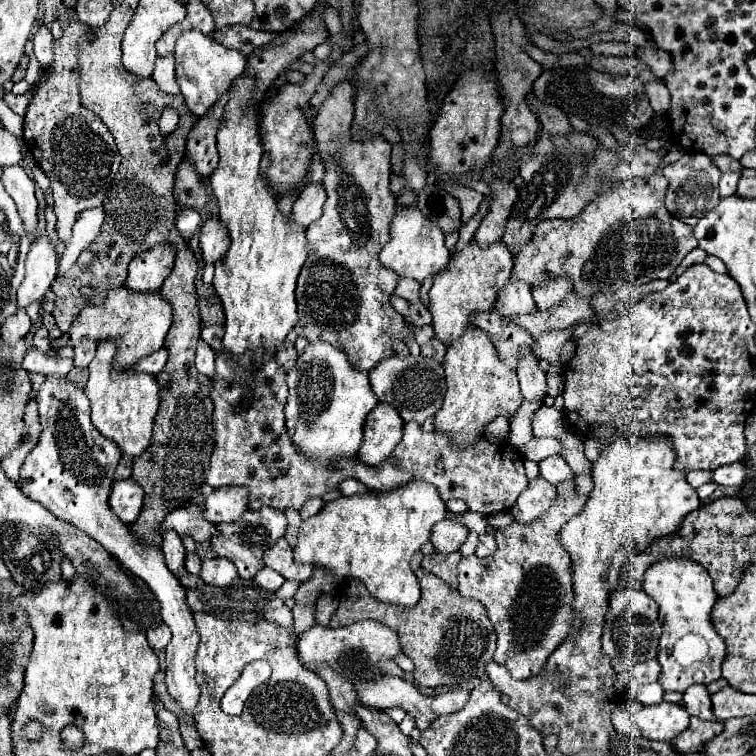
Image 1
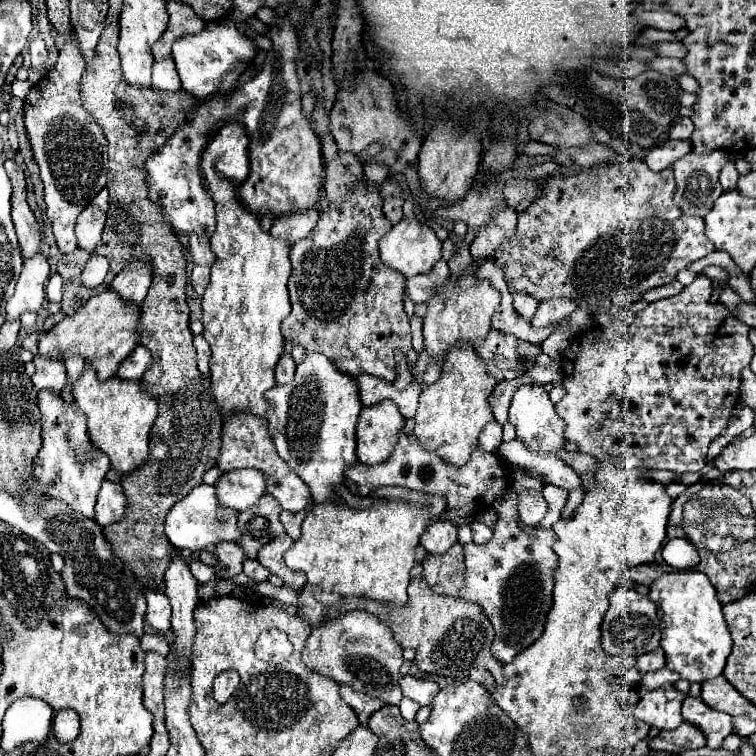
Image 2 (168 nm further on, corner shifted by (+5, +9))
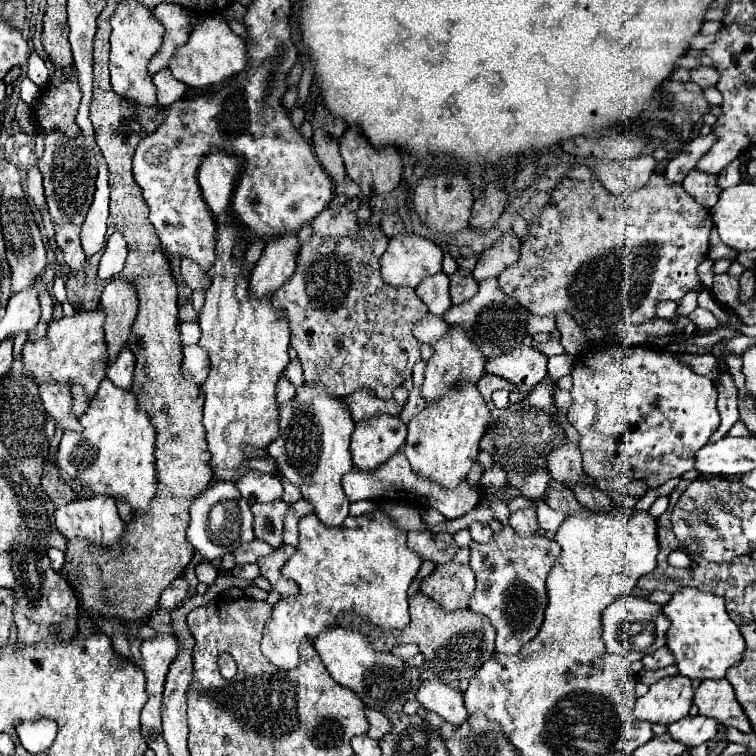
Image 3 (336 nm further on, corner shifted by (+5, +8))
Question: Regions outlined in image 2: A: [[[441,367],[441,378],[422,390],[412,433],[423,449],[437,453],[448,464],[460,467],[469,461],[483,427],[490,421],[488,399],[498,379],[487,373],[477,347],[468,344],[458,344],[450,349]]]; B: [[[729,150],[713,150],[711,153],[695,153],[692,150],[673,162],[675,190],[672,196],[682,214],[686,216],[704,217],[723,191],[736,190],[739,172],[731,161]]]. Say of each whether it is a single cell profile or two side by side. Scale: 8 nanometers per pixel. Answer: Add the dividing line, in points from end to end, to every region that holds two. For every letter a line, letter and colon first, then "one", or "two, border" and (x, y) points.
A: one
B: two, border (730, 159), (718, 173), (719, 185), (724, 190)

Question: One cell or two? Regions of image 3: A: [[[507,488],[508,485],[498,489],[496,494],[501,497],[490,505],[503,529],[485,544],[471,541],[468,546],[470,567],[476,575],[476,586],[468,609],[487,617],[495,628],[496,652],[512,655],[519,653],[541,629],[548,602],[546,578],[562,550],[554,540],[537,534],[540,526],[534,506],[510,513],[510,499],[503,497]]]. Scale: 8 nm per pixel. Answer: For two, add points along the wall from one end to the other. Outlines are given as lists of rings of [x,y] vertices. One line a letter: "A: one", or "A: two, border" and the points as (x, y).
A: two, border (510, 513), (507, 522), (516, 533), (520, 535), (536, 534)

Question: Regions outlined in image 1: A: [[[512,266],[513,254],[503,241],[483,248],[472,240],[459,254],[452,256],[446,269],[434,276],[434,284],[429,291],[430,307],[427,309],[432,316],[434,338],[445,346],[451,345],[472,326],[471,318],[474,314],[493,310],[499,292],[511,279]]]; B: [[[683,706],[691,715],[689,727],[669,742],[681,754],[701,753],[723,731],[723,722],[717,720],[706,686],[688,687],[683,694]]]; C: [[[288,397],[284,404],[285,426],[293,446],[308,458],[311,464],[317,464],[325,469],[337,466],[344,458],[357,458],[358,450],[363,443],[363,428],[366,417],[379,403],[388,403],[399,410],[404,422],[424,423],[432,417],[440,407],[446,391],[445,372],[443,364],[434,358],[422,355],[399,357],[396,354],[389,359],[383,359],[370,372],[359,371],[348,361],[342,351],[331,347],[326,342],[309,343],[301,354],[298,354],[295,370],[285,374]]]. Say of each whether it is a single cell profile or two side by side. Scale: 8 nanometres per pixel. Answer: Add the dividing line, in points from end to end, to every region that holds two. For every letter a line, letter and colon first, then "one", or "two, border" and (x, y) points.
A: one
B: two, border (691, 716), (702, 718), (705, 721), (716, 720)
C: two, border (367, 373), (371, 391), (378, 401)

